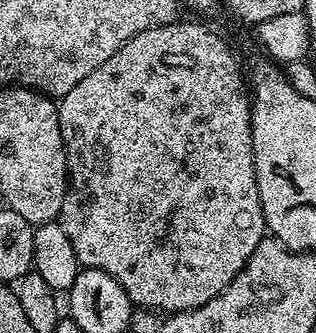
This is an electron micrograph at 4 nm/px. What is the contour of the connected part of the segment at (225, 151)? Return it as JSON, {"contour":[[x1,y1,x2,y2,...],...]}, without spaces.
{"contour":[[178,20,168,22,162,26,152,26,151,28,147,28,147,32,139,32,139,36,131,36,131,40,124,42,119,48,119,52,115,52,115,56,111,56,111,60,103,60,103,64,99,64,99,68,95,68,95,72,91,72,91,76,83,76,83,80,79,80,79,84,75,84,75,88,71,88,71,92,67,92,59,99,57,102,57,111,59,112,59,128,61,129,63,144,65,145,70,180,69,188,65,191,65,199,63,200,63,208,61,209,59,221,63,232,67,232,67,237,71,239,71,248,75,248,75,256,82,267,90,270,106,270,120,284,123,292,127,292,127,296,133,302,134,307,164,312,166,315,181,314,185,310,194,310,203,304,207,304,207,300,218,298,227,288,227,284,231,284,231,280,235,280,238,272,245,267,247,260,251,260,255,248,259,248,259,244,267,237,263,204,259,200,259,188,255,180,253,143,249,140,251,98,247,93,247,78,241,75,241,62,237,59,236,52,215,31,208,30,207,27,200,26,197,22]]}

